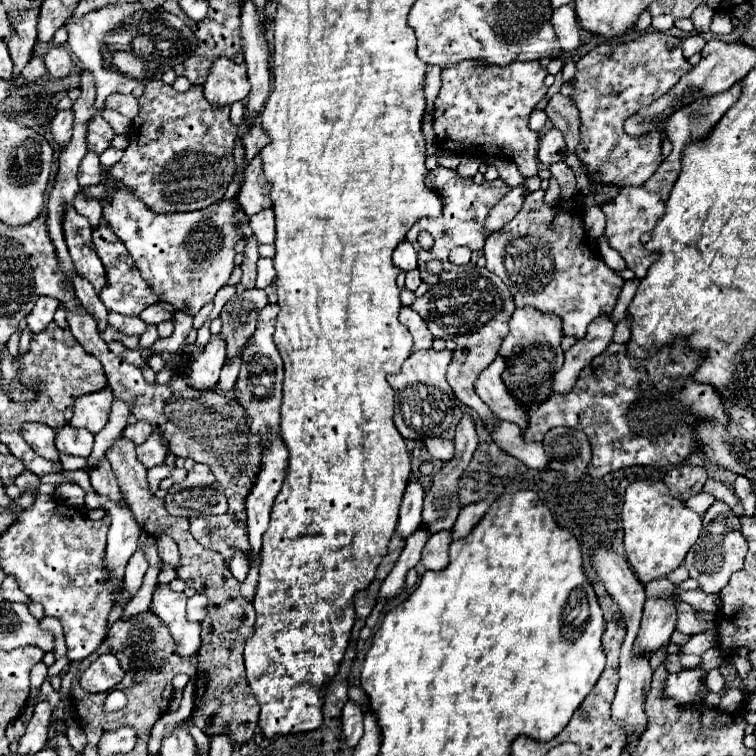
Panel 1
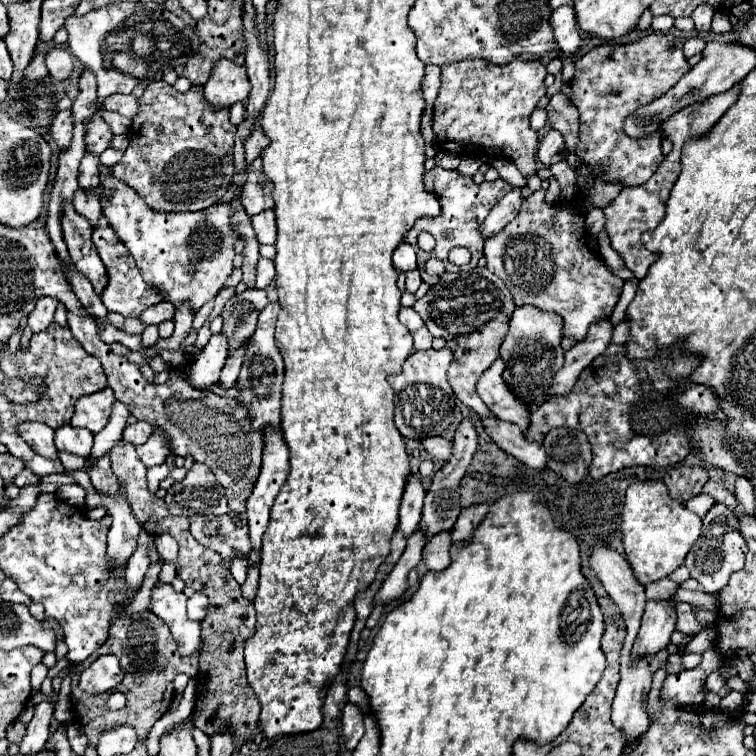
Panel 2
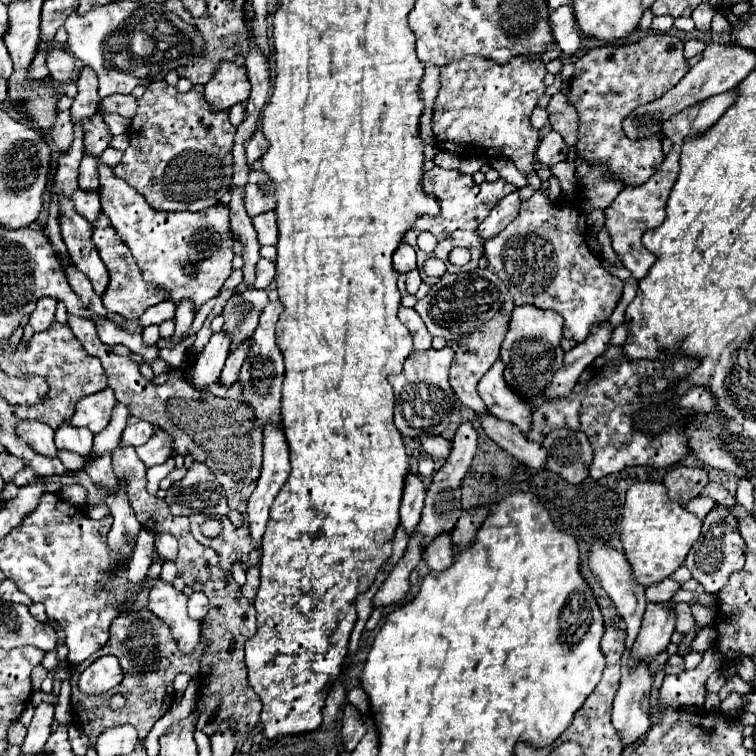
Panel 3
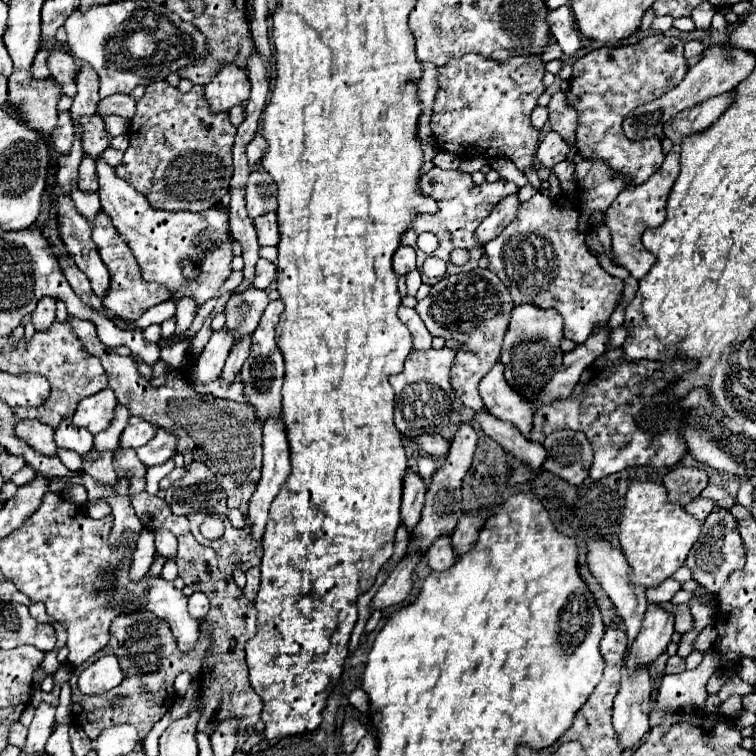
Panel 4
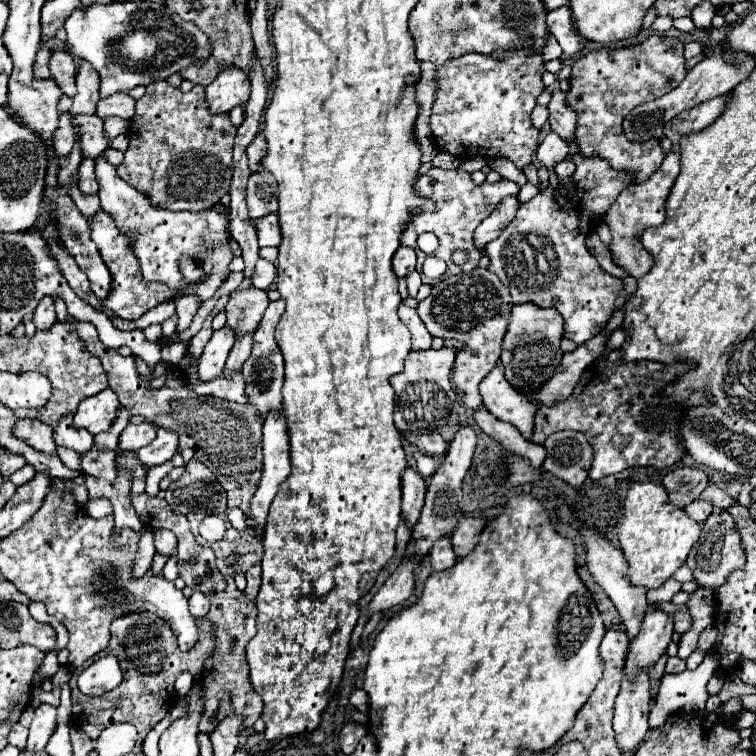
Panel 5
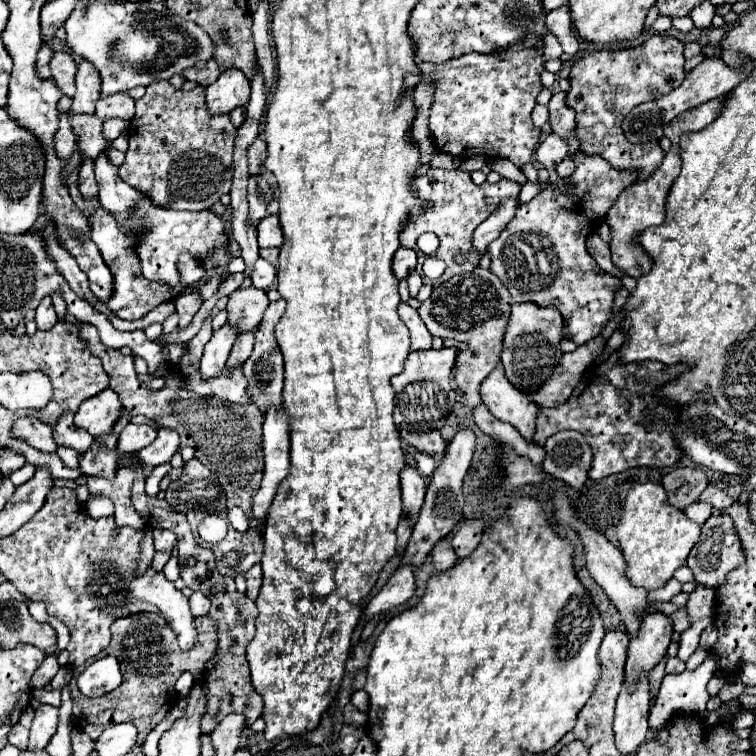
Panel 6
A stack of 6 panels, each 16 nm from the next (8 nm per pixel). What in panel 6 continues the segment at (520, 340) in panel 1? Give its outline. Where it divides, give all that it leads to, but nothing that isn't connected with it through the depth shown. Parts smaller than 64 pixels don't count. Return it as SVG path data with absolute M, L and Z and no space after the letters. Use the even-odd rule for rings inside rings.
M514 304L510 322L504 334L504 348L502 348L502 364L506 370L508 382L522 390L524 394L534 394L550 376L552 370L560 364L562 350L562 328L564 320L556 308L536 308L536 304Z

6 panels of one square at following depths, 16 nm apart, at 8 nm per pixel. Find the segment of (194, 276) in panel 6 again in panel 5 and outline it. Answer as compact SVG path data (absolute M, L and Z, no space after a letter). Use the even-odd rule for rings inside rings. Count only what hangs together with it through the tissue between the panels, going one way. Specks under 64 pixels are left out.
M184 256L182 260L180 260L180 270L182 270L182 274L184 274L184 280L188 282L194 282L194 280L198 280L200 278L200 274L202 274L202 270L200 270L200 266L194 262L194 260L190 260L188 256Z

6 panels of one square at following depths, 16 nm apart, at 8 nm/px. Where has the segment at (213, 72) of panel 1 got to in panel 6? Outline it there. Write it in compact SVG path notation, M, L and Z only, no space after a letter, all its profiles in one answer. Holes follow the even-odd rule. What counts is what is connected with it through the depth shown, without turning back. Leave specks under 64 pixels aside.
M238 68L224 70L218 80L206 86L206 104L212 116L230 114L232 108L244 106L250 96L250 80Z

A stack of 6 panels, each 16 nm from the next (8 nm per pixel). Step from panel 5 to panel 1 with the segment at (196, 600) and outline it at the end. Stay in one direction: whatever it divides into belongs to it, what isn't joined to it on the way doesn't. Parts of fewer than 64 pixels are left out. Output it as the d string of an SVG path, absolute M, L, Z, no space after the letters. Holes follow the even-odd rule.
M194 594L192 598L188 598L188 620L202 622L206 616L206 606L208 606L208 600L204 594Z

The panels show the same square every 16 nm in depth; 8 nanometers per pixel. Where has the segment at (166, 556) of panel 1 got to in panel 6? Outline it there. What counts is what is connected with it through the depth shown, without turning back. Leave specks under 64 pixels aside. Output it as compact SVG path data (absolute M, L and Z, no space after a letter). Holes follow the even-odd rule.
M154 528L152 534L154 534L154 546L156 546L158 552L170 552L170 554L174 554L174 546L176 546L176 534L174 532Z

